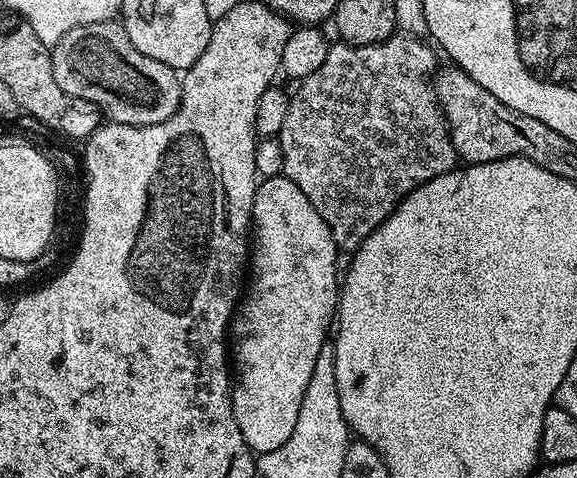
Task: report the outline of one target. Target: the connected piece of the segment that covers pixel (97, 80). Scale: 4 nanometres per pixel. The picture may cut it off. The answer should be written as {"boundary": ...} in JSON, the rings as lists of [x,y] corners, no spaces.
{"boundary":[[[119,20],[74,27],[74,31],[66,31],[66,35],[62,35],[62,39],[51,46],[51,50],[54,79],[58,82],[58,87],[62,87],[66,95],[74,95],[97,105],[109,122],[118,125],[157,125],[178,111],[181,78],[177,70],[166,63],[158,63],[158,59],[150,59],[150,55],[142,55],[142,51],[130,43],[130,35],[126,35]]]}

